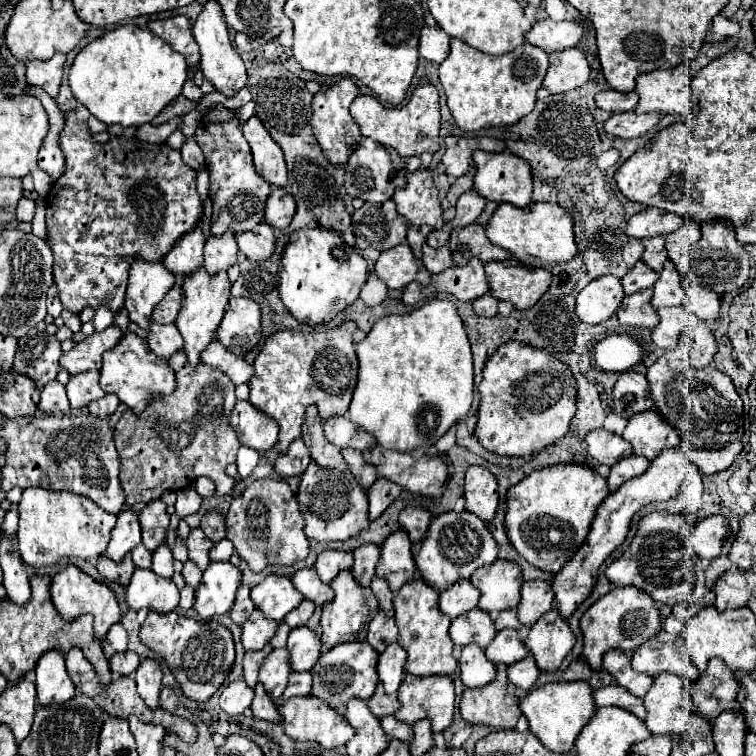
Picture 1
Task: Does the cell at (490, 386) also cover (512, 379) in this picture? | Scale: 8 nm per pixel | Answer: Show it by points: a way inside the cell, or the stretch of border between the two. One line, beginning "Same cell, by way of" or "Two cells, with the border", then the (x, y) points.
Same cell, by way of (494, 387), (506, 373)

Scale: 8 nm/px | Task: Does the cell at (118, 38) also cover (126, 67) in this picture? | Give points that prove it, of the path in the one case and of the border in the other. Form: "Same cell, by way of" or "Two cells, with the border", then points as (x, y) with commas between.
Same cell, by way of (125, 53)

